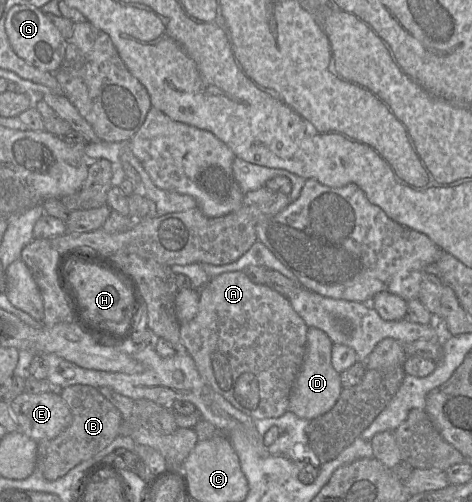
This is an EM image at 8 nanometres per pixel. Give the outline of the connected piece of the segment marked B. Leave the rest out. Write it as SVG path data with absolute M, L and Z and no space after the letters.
M75 384L63 388L60 395L72 413L72 422L55 438L37 442L36 466L48 481L63 477L76 465L92 458L108 446L119 436L122 423L120 411L99 392L98 388Z

